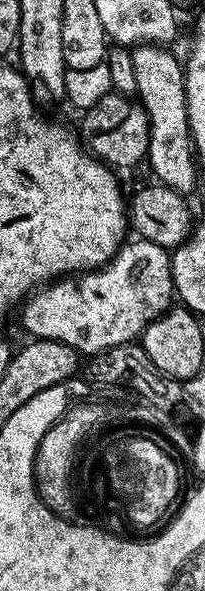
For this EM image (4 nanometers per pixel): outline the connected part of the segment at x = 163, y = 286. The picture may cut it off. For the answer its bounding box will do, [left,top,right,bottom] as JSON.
[20,241,176,356]

